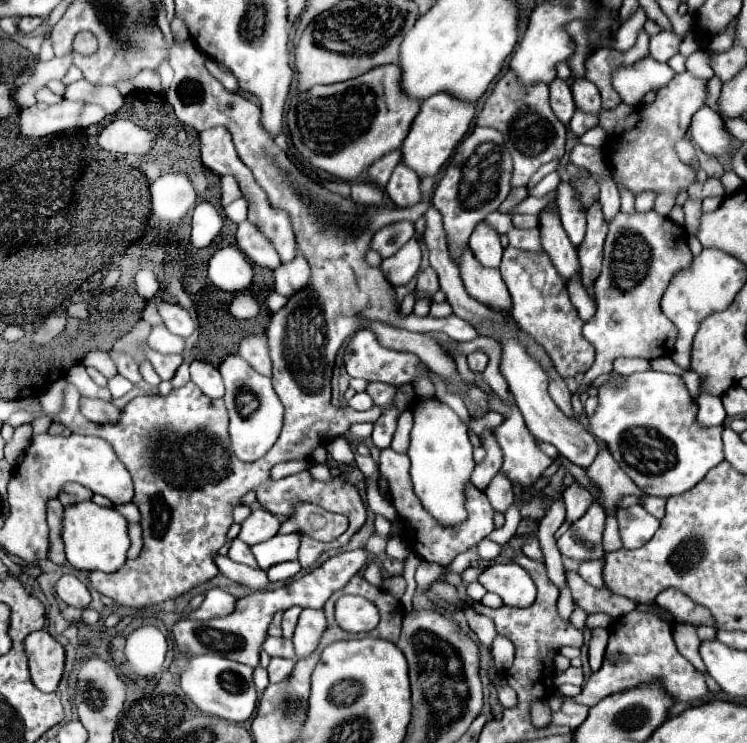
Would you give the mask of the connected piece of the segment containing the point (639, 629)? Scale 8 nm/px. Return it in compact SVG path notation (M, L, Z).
M632 611L612 625L610 629L610 641L606 647L604 663L600 671L592 673L590 679L584 683L582 693L574 697L574 701L594 707L598 701L602 701L608 695L628 691L640 685L658 683L676 703L688 703L696 701L708 695L708 687L704 683L704 675L698 673L688 659L684 659L672 639L672 629L668 629L668 623L656 617L654 613L646 611Z

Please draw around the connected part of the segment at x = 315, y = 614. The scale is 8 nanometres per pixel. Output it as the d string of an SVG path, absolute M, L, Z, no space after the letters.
M302 609L294 637L292 637L294 647L298 649L296 655L308 657L316 649L324 629L326 629L326 617L322 609Z

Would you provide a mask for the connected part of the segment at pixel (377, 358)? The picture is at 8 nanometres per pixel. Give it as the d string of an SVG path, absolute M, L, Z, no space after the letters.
M360 329L348 341L346 351L344 351L344 367L350 377L358 377L358 379L366 379L366 381L382 381L382 383L388 383L394 387L398 387L402 383L412 383L416 377L426 377L424 365L416 359L416 355L404 355L402 351L384 349L376 341L376 335L368 329Z

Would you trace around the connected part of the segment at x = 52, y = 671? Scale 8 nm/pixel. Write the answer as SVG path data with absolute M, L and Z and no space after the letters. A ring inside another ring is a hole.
M46 629L30 633L24 639L24 647L28 653L30 675L34 685L44 693L56 691L64 675L64 647Z

